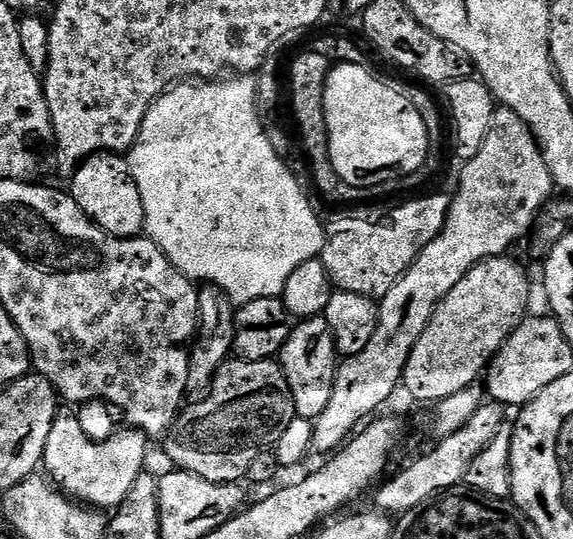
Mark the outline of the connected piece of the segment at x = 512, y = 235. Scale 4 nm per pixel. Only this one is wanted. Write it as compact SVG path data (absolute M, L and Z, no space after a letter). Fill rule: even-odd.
M499 106L495 110L492 117L492 125L488 129L488 137L484 137L484 145L480 145L480 153L476 153L476 157L465 160L462 171L462 176L459 177L458 192L453 192L450 201L450 212L446 218L446 224L441 233L428 244L420 253L420 257L416 257L416 261L412 264L406 272L402 274L402 279L396 281L396 285L392 285L392 289L388 289L388 293L378 303L378 320L376 321L376 334L372 336L372 341L368 341L368 346L355 355L343 358L338 365L338 372L334 378L332 385L332 397L328 401L328 405L324 408L324 413L320 413L320 417L314 420L314 432L312 433L312 445L314 446L313 454L321 457L329 456L339 450L375 414L377 407L382 407L394 395L394 390L399 390L402 382L402 374L408 365L408 357L412 353L412 349L416 345L416 341L420 341L420 333L424 333L424 329L428 325L428 321L432 321L432 313L440 305L440 301L444 301L444 297L448 297L448 293L452 293L452 289L456 289L456 285L460 285L462 278L468 274L470 270L477 265L477 263L484 262L485 259L497 259L505 256L509 247L514 247L526 234L531 234L532 228L535 226L536 220L542 214L547 203L551 202L552 196L555 194L556 188L554 186L554 178L552 173L548 173L548 165L544 161L542 151L538 148L538 142L534 140L534 134L530 132L530 127L524 121L520 121L520 117L516 117L516 113L512 113L508 108Z

